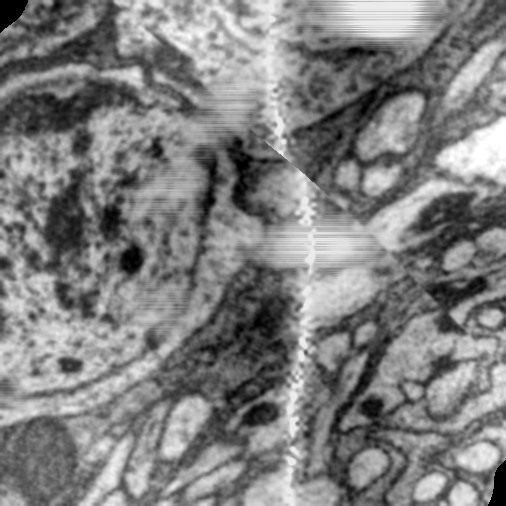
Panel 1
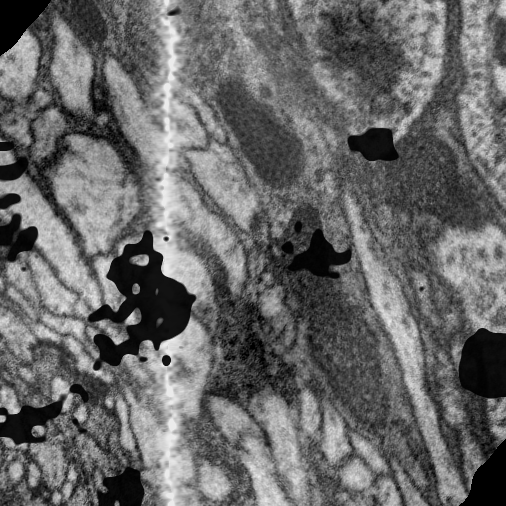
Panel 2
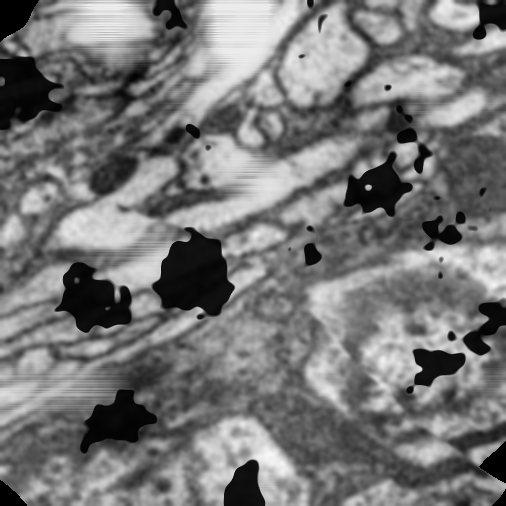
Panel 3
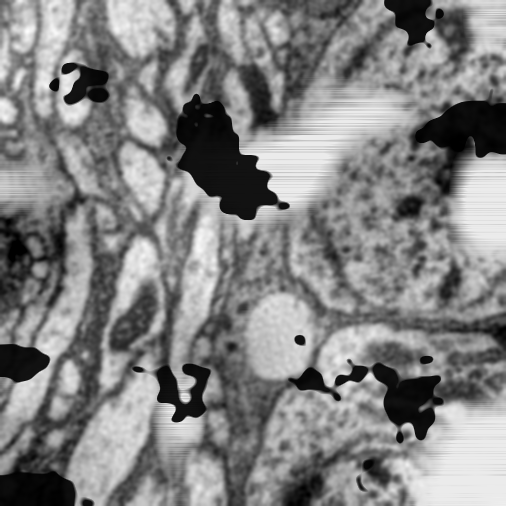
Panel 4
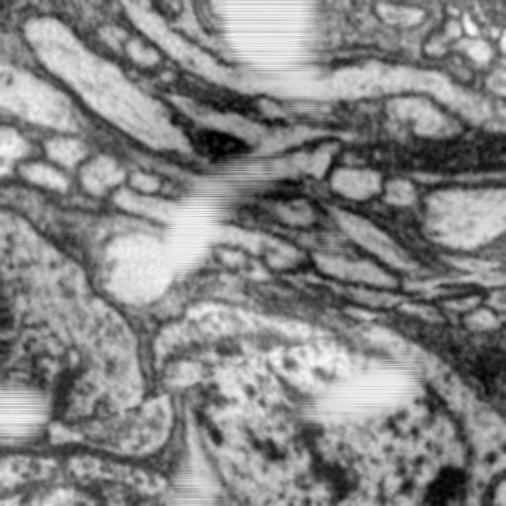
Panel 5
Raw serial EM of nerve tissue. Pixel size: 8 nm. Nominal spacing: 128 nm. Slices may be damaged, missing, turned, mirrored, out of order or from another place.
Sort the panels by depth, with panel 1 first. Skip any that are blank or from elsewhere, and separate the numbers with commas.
1, 4, 5, 3, 2

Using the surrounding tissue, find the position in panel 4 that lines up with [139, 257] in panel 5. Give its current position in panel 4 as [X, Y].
[268, 343]

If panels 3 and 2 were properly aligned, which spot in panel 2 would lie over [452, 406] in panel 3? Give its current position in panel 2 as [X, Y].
[417, 30]

